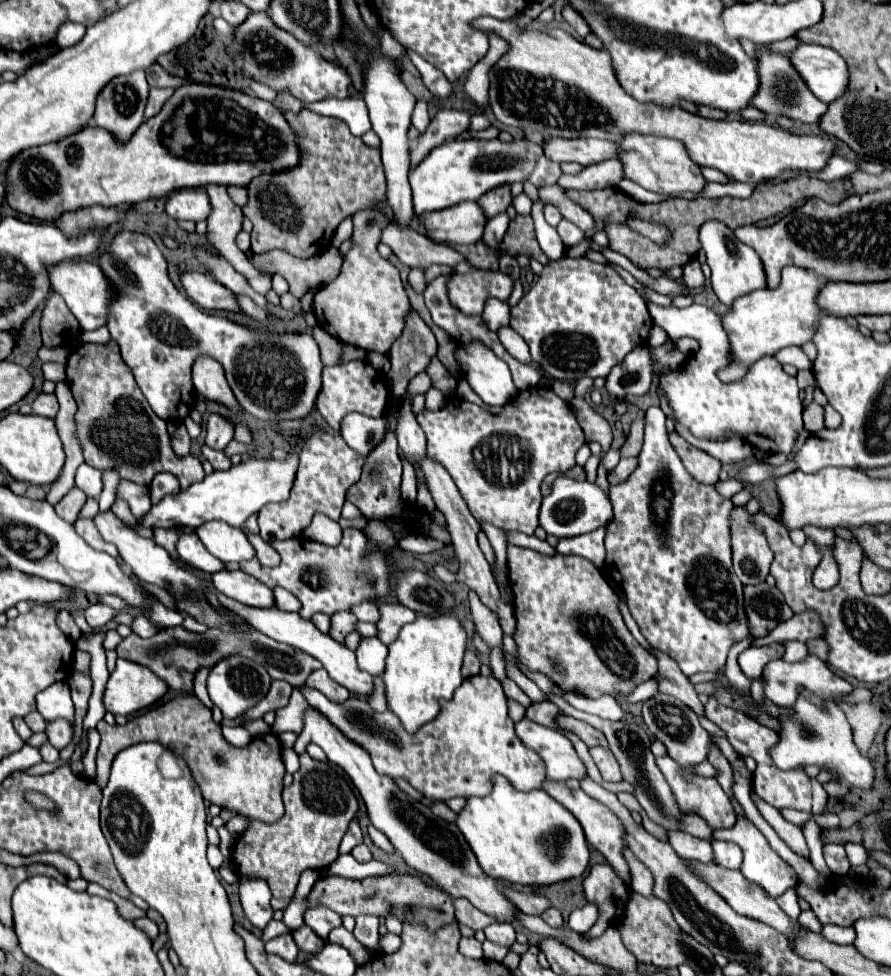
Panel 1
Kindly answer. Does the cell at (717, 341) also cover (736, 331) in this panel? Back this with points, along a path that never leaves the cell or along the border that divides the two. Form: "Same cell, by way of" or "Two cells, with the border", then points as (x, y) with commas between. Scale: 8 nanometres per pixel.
Two cells, with the border (720, 317), (723, 323), (723, 330), (727, 332), (729, 344), (731, 344), (728, 352), (728, 364), (724, 365), (723, 368)

